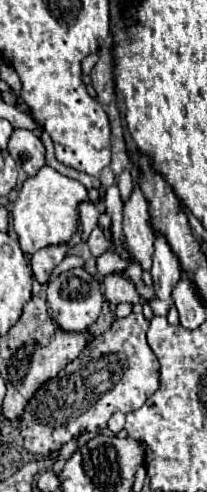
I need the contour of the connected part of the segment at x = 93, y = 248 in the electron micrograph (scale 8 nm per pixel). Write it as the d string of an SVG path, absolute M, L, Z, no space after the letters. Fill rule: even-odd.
M100 228L92 230L92 234L88 238L88 246L90 246L90 252L92 252L94 258L102 256L108 250L108 240L106 240L106 236L104 236L104 232Z

